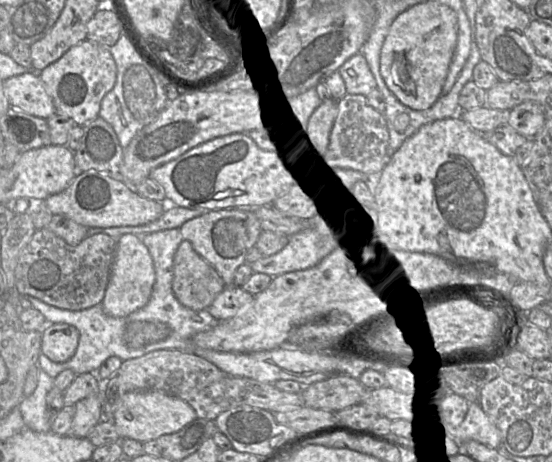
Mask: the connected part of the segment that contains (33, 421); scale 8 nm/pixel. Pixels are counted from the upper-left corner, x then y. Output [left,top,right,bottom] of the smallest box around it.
[18,368,54,432]

